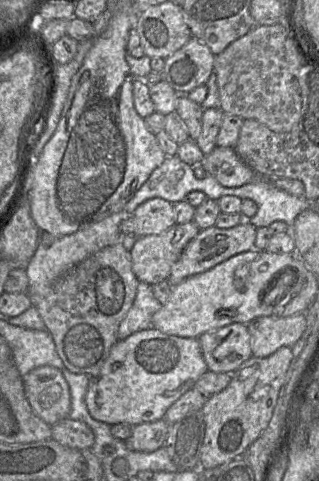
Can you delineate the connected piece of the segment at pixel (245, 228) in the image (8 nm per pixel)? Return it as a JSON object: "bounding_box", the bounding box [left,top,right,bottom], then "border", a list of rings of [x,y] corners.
{"bounding_box":[167,220,257,286],"border":[[[247,220],[232,228],[218,228],[216,226],[200,230],[183,250],[180,258],[172,267],[167,281],[171,286],[176,286],[188,277],[204,273],[229,258],[255,250],[257,228]]]}

